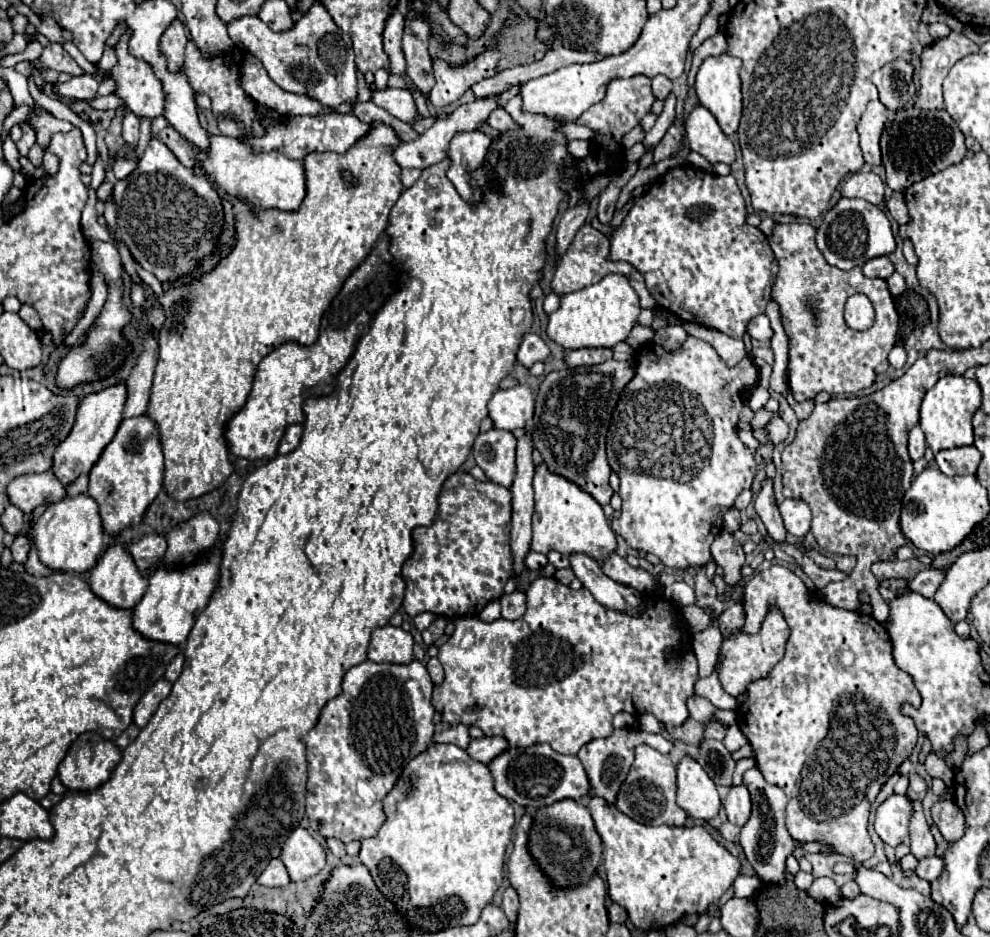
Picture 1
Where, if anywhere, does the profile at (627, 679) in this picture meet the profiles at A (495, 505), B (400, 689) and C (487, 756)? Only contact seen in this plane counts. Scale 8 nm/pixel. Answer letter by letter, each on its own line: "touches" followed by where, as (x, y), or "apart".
A: touches (465, 615)
B: touches (431, 698)
C: touches (499, 735)

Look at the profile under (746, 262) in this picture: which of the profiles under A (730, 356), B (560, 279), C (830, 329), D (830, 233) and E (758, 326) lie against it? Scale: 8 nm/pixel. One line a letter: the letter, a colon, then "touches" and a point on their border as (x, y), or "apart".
A: touches (712, 328)
B: touches (643, 279)
C: touches (777, 265)
D: apart
E: touches (751, 319)

